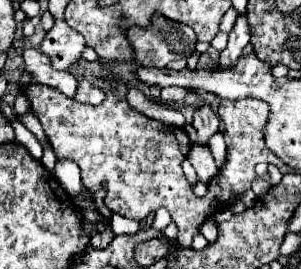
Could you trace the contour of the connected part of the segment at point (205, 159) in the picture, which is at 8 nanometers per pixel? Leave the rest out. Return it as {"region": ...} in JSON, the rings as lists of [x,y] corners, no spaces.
{"region":[[[192,145],[190,153],[188,153],[188,161],[196,169],[198,179],[202,183],[208,183],[218,173],[214,157],[212,157],[212,153],[210,153],[210,149],[206,145]]]}

